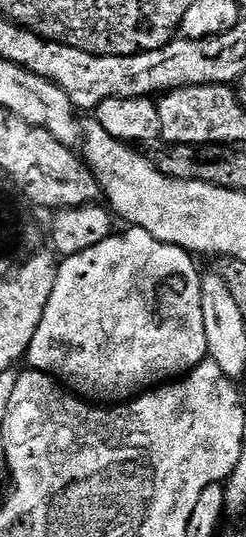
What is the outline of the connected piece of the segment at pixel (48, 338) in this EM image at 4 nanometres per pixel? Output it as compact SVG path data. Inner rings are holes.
M135 228L125 229L125 234L113 233L111 238L102 240L102 244L94 244L94 248L86 248L86 252L78 252L74 256L64 258L59 263L57 283L46 304L45 315L30 341L26 362L31 369L41 370L43 374L50 374L59 380L71 393L93 404L123 404L141 394L159 388L181 376L189 374L192 369L209 357L206 340L206 325L202 312L202 282L201 271L196 271L193 255L189 251L171 246L165 242L159 242L150 232Z

